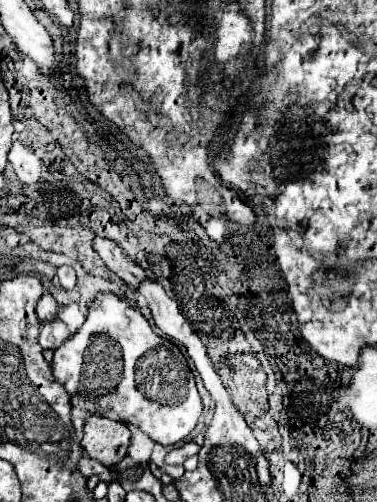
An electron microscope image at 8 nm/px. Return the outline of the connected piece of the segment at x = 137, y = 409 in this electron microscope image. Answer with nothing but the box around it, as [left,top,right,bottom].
[52,294,202,446]

